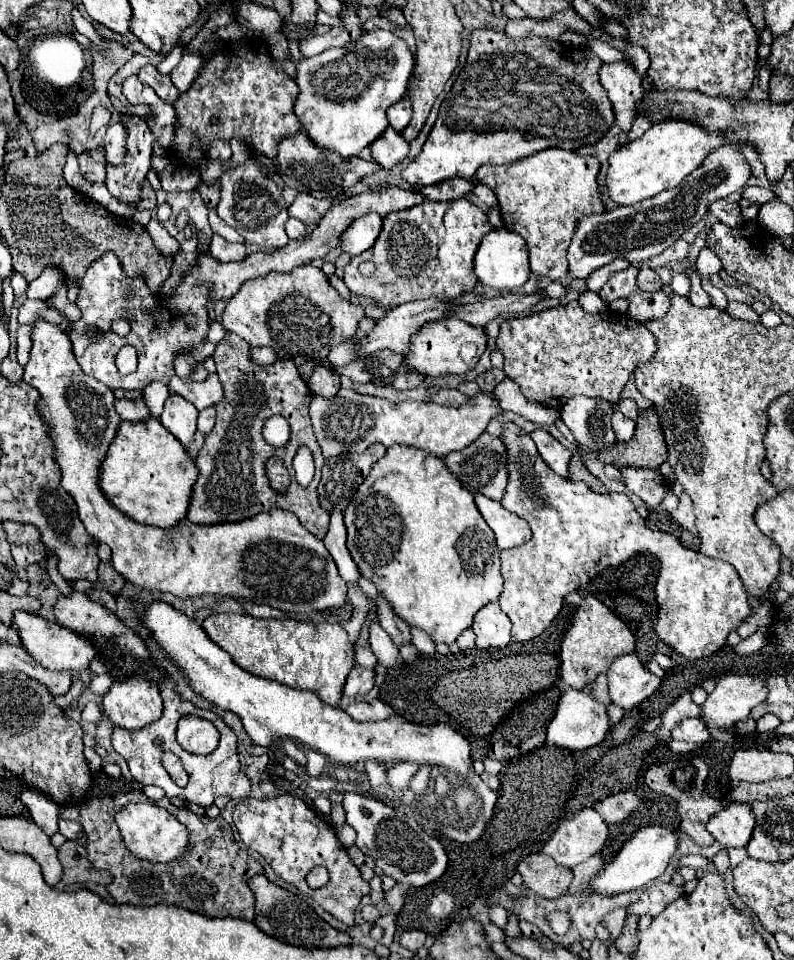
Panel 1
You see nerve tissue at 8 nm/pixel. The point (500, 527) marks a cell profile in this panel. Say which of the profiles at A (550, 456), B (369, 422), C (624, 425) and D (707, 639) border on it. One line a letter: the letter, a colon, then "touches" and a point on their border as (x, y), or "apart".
A: apart
B: apart
C: apart
D: touches (520, 518)

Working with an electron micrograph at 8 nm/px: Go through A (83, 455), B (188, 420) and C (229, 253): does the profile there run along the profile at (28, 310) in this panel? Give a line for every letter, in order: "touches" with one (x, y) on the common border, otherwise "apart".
A: touches (51, 323)
B: apart
C: apart

